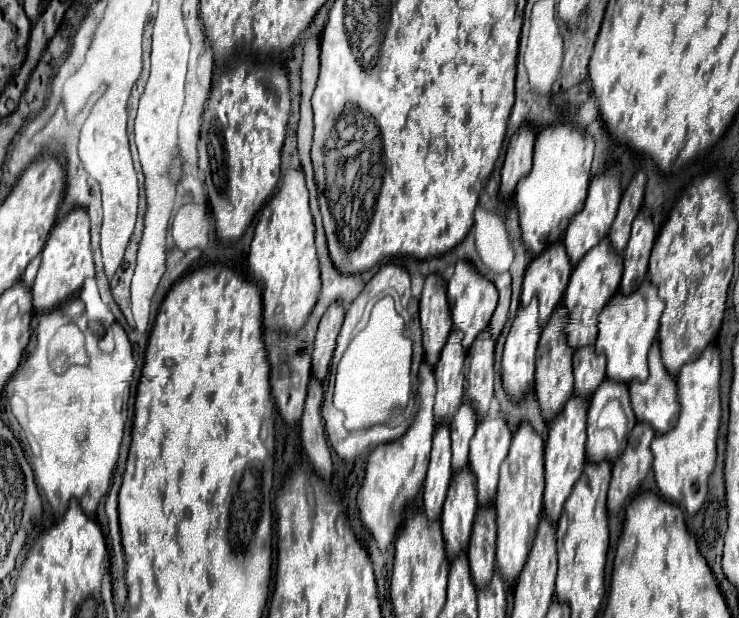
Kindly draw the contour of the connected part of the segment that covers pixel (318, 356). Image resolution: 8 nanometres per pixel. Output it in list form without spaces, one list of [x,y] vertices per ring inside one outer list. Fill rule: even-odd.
[[[336,301],[336,305],[330,305],[318,325],[316,341],[314,341],[314,353],[312,353],[312,375],[318,379],[324,379],[328,373],[328,365],[336,347],[336,337],[340,333],[344,321],[344,309],[342,303]]]

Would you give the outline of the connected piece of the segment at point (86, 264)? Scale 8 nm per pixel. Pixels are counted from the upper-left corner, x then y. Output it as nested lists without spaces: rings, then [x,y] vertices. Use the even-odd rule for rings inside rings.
[[[80,207],[66,213],[48,235],[48,241],[42,249],[42,263],[32,285],[32,305],[38,311],[48,311],[56,307],[62,299],[82,289],[84,281],[94,275],[94,261],[90,249],[90,221],[88,213]]]

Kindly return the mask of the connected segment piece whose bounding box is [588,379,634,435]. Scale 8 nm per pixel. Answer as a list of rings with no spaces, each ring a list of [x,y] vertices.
[[[606,379],[604,383],[600,383],[600,387],[590,397],[590,403],[588,403],[588,435],[594,435],[598,415],[604,409],[604,405],[608,401],[612,401],[612,399],[618,399],[622,403],[624,411],[628,413],[628,417],[634,417],[632,415],[632,409],[630,409],[630,399],[628,399],[628,385],[626,383],[620,383],[620,381]]]

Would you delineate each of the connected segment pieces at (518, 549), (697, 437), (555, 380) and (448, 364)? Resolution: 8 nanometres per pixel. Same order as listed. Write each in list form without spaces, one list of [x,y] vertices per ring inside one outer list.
[[[522,423],[514,435],[508,457],[500,467],[498,491],[494,497],[496,519],[498,519],[498,539],[496,539],[496,571],[512,585],[520,575],[528,551],[532,547],[536,527],[542,513],[542,493],[544,493],[544,441],[532,429],[530,423]]]
[[[716,343],[708,345],[702,355],[680,369],[678,375],[680,419],[676,427],[652,441],[654,477],[660,495],[694,515],[706,499],[708,477],[716,463],[716,439],[720,425],[720,351]]]
[[[560,301],[560,305],[554,309],[552,317],[548,319],[542,335],[540,335],[540,343],[538,343],[538,353],[536,353],[536,385],[534,385],[534,393],[538,397],[540,409],[544,413],[544,417],[548,421],[552,421],[552,417],[556,417],[556,413],[560,413],[560,409],[564,407],[564,401],[568,401],[568,397],[572,397],[572,347],[566,341],[566,329],[568,325],[568,315],[564,309],[564,303]]]
[[[456,329],[450,333],[440,361],[434,365],[436,375],[436,403],[434,403],[434,417],[436,423],[450,423],[456,409],[462,403],[464,391],[464,347],[460,345],[460,333]]]

